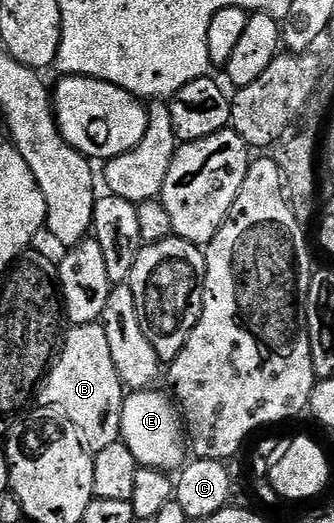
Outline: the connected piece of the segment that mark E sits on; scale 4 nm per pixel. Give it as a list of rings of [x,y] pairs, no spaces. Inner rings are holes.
[[[135,390],[127,394],[121,413],[121,440],[132,451],[139,466],[174,473],[181,470],[188,459],[188,445],[183,435],[184,422],[173,400],[158,391]]]

